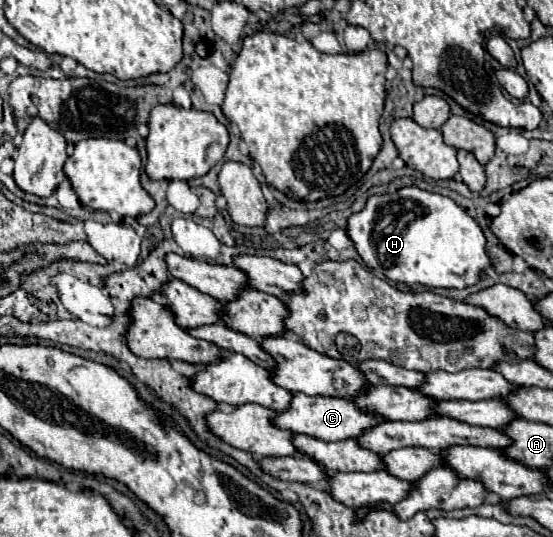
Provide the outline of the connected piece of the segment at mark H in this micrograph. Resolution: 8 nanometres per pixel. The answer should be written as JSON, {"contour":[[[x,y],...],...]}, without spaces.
{"contour":[[[415,186],[401,188],[395,194],[371,196],[367,206],[349,218],[347,232],[355,242],[359,256],[371,270],[383,274],[387,280],[403,282],[409,286],[421,284],[427,288],[467,288],[477,284],[481,276],[493,268],[491,256],[485,248],[485,234],[481,226],[467,214],[467,210],[447,196],[425,192]]]}

